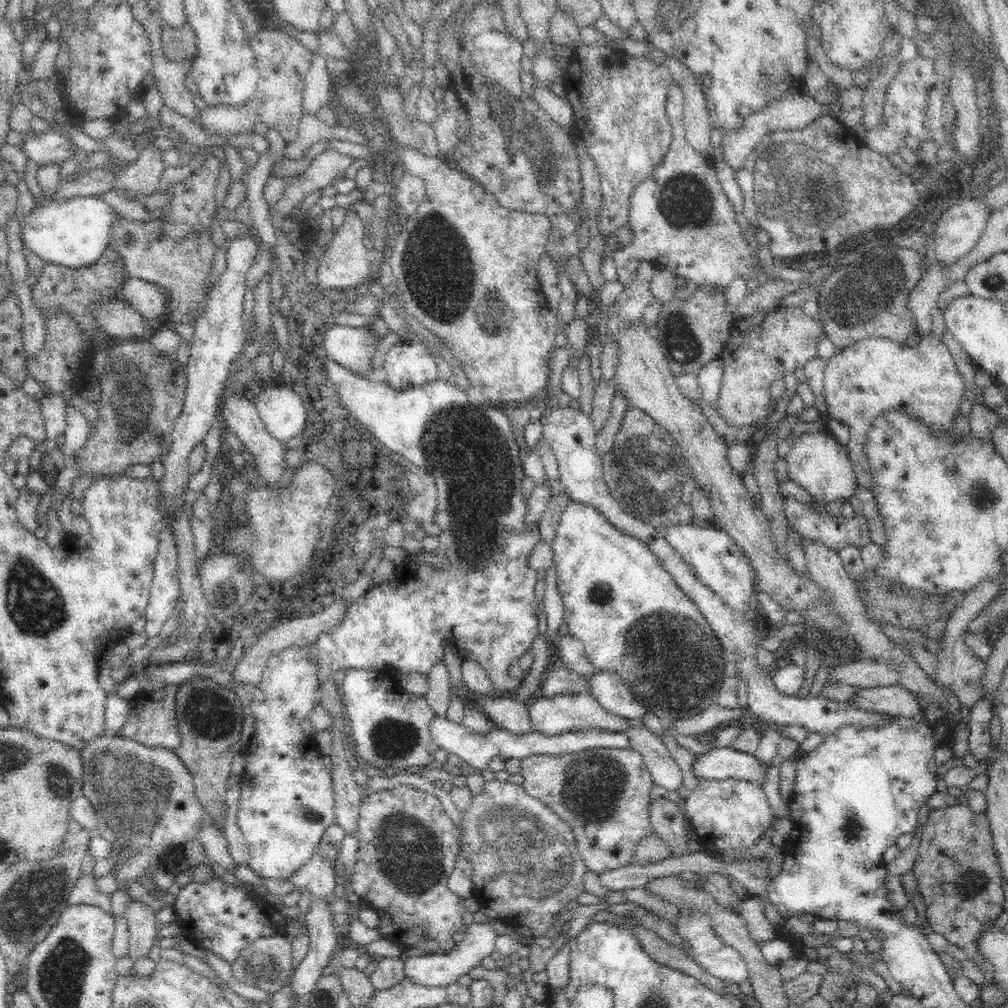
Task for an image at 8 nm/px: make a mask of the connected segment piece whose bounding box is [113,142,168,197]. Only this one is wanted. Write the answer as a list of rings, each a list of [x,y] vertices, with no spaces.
[[[148,144],[139,153],[139,157],[130,165],[118,178],[113,186],[124,188],[132,195],[148,196],[156,192],[159,188],[160,178],[168,166],[164,163],[162,157],[164,150]]]

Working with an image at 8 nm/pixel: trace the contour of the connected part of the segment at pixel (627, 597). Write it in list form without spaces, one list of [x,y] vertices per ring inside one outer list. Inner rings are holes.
[[[571,501],[560,514],[556,534],[552,544],[550,544],[553,554],[553,566],[556,570],[557,590],[562,598],[565,617],[564,622],[568,624],[568,634],[582,641],[584,645],[584,653],[588,657],[588,661],[592,663],[593,674],[604,672],[614,672],[620,675],[620,679],[632,692],[632,695],[644,705],[646,712],[652,712],[660,718],[664,723],[669,721],[677,721],[680,719],[690,718],[694,715],[703,713],[706,708],[711,707],[717,702],[717,696],[721,689],[722,683],[726,678],[725,660],[727,654],[724,653],[719,637],[712,630],[707,618],[700,612],[700,609],[692,603],[674,582],[674,579],[664,570],[664,567],[659,563],[656,555],[642,541],[639,541],[633,536],[628,536],[619,529],[612,526],[605,518],[590,506]]]

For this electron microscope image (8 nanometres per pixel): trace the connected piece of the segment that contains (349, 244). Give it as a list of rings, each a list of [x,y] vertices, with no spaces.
[[[350,206],[346,208],[344,223],[335,229],[335,237],[326,246],[323,257],[319,260],[316,268],[316,287],[320,290],[331,292],[334,288],[344,291],[358,286],[373,277],[374,271],[371,265],[372,257],[364,247],[365,234],[364,220],[353,211]]]

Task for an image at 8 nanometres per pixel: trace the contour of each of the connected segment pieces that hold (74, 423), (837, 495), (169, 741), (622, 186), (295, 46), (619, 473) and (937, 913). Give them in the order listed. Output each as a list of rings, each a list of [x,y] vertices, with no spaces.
[[[67,406],[67,419],[65,422],[65,443],[64,457],[66,463],[72,459],[77,452],[80,452],[80,448],[84,448],[84,444],[92,432],[92,424],[82,412],[75,406]]]
[[[828,430],[815,434],[802,433],[791,444],[790,452],[785,457],[789,478],[804,488],[811,496],[826,504],[838,499],[854,496],[857,478],[847,456],[847,450],[838,443]]]
[[[167,686],[164,690],[144,692],[142,691],[131,702],[131,711],[125,727],[119,732],[119,736],[130,738],[147,747],[164,747],[175,749],[180,744],[180,735],[177,727],[174,694],[177,686]]]
[[[580,44],[573,50],[564,70],[564,85],[572,107],[573,133],[582,140],[586,152],[596,164],[600,178],[601,200],[598,208],[598,234],[603,245],[618,228],[627,225],[632,193],[663,165],[673,137],[666,103],[670,85],[674,83],[669,68],[645,56],[628,54],[609,44]]]
[[[261,30],[251,43],[254,64],[258,71],[257,89],[254,96],[243,107],[206,107],[199,109],[198,118],[206,133],[226,134],[252,131],[257,118],[264,126],[275,126],[290,143],[296,138],[302,117],[302,102],[305,80],[309,73],[314,53],[299,40],[284,31]]]
[[[627,410],[621,421],[612,450],[603,458],[602,474],[608,491],[628,514],[648,523],[654,530],[665,531],[680,525],[696,525],[692,510],[692,495],[698,488],[689,464],[681,453],[679,444],[664,429],[640,410]]]
[[[956,804],[947,808],[933,809],[921,832],[918,845],[918,858],[914,868],[914,878],[925,900],[924,913],[928,928],[942,935],[950,944],[961,948],[980,944],[984,928],[991,926],[1004,911],[1004,884],[997,862],[993,836],[987,816],[974,813],[969,806]]]

